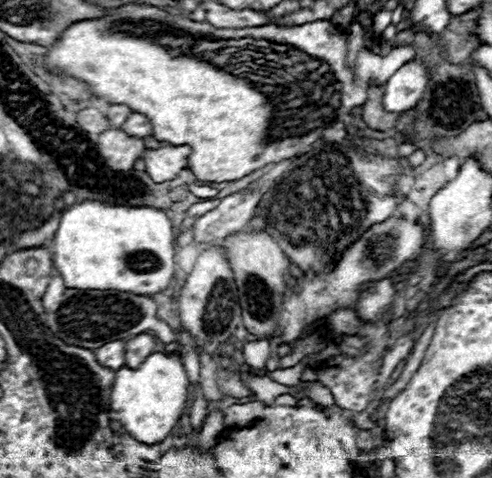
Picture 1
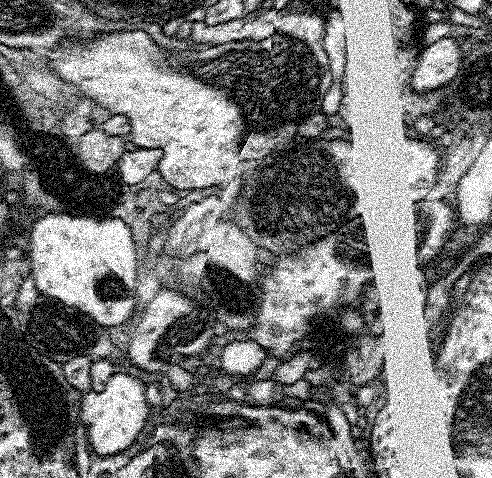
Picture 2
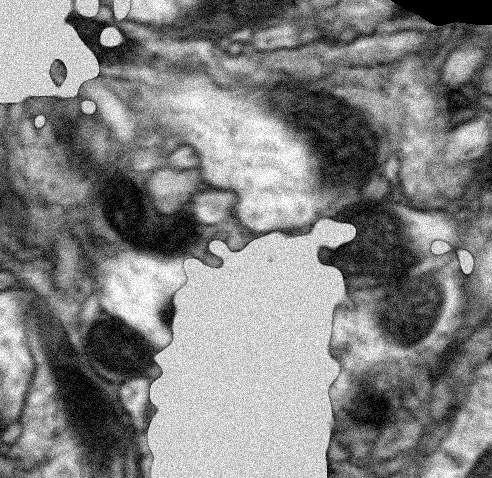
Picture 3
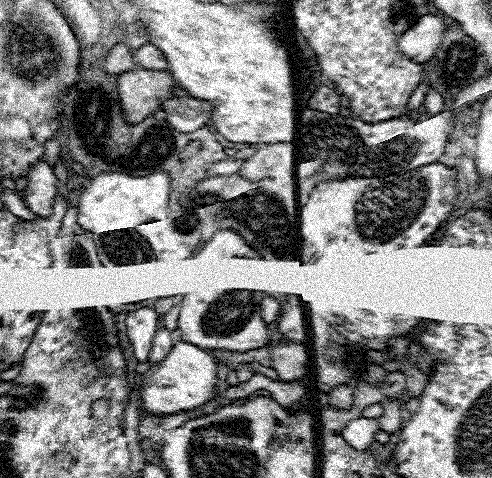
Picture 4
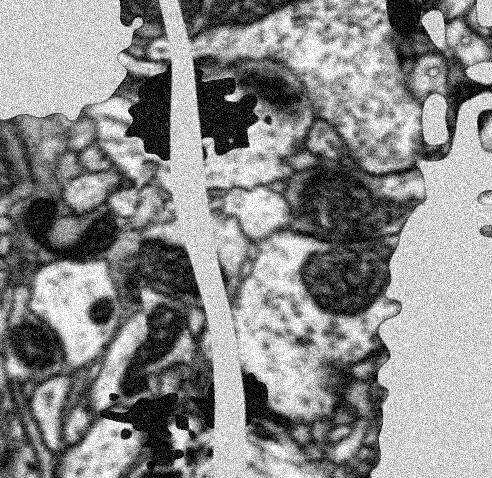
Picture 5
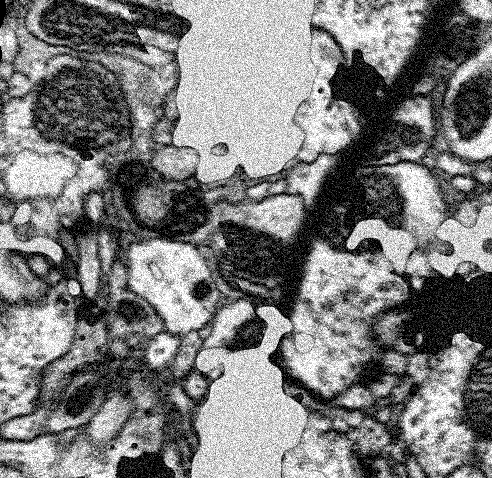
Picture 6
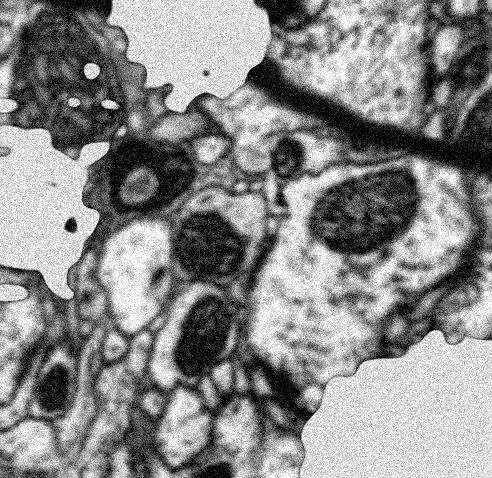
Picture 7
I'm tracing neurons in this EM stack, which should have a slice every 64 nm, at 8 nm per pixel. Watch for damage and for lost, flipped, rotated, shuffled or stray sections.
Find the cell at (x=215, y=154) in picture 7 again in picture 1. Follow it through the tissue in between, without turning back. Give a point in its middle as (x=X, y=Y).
(x=163, y=165)

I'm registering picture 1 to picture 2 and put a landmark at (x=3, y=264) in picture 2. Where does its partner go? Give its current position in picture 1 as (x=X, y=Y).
(x=31, y=264)

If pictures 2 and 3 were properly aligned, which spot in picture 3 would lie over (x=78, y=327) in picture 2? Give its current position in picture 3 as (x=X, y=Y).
(x=136, y=347)

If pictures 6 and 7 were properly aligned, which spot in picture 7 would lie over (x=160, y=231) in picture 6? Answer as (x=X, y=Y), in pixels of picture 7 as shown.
(x=140, y=207)

